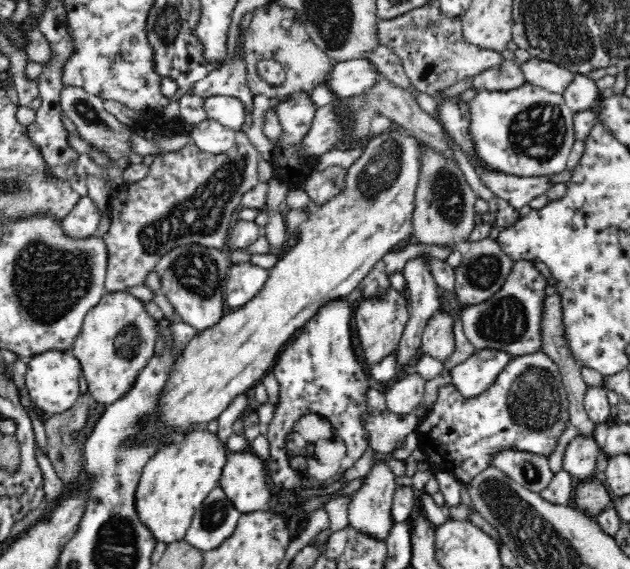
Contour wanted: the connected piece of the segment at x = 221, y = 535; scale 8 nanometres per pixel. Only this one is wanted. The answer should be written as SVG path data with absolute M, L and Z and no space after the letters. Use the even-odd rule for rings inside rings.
M218 485L197 507L184 541L202 553L213 550L233 534L241 517Z

